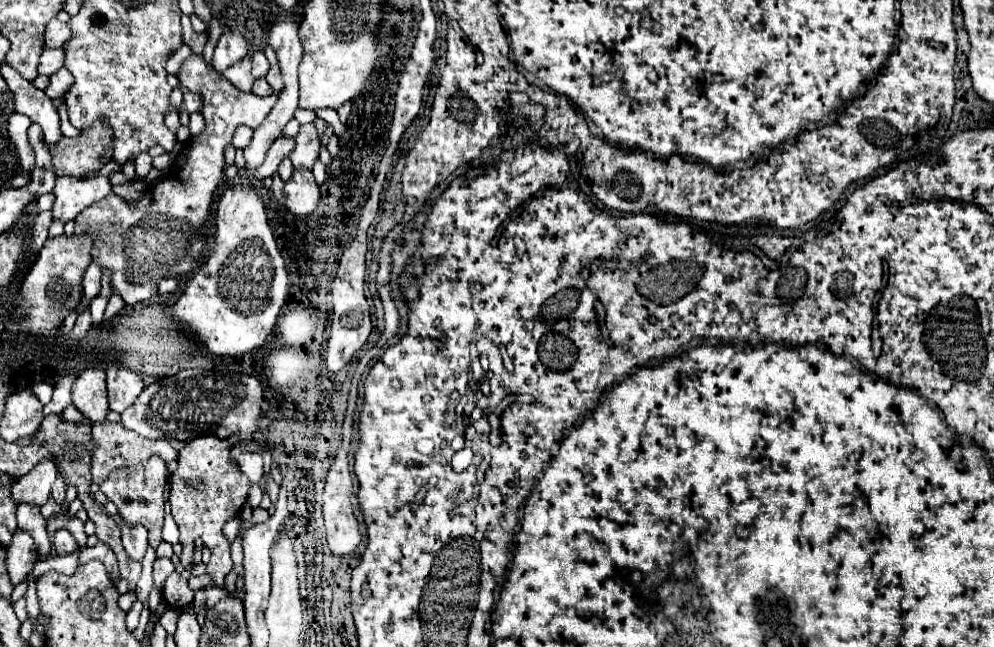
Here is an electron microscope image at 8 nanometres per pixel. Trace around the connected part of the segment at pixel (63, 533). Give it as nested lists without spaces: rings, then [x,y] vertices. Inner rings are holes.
[[[66,529],[56,531],[56,535],[54,535],[54,551],[56,551],[56,555],[72,553],[76,547],[78,547],[78,543],[76,543],[76,539],[74,539],[74,535],[70,531],[66,531]]]

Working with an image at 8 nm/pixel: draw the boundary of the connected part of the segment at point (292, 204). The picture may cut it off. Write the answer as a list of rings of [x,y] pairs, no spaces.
[[[294,169],[292,181],[284,185],[284,191],[288,193],[286,207],[292,215],[304,219],[310,217],[320,203],[320,189],[314,181],[312,171],[306,169]]]

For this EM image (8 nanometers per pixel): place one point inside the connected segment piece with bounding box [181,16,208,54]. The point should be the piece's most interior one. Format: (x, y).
(196, 41)

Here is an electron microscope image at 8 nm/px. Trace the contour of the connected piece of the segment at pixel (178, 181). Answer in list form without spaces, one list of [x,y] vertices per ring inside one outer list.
[[[190,55],[178,79],[188,91],[202,93],[206,129],[188,139],[190,157],[182,167],[170,167],[162,181],[148,187],[144,197],[128,205],[122,197],[110,193],[106,199],[86,207],[76,217],[74,233],[90,233],[94,239],[92,257],[100,267],[112,271],[112,291],[120,293],[126,305],[134,305],[156,295],[156,285],[162,277],[180,277],[202,259],[206,237],[210,229],[210,205],[216,187],[222,181],[224,171],[224,147],[232,143],[232,133],[238,125],[260,125],[278,101],[278,93],[270,97],[258,97],[254,93],[238,91],[228,79],[212,73],[202,55]]]

